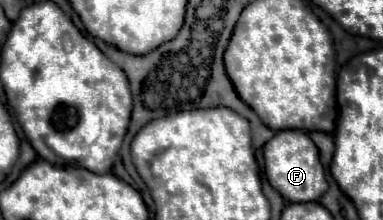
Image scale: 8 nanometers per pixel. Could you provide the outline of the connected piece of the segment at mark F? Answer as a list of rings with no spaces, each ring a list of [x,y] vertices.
[[[280,130],[264,144],[264,170],[270,186],[288,202],[314,202],[328,190],[318,148],[300,130]]]

